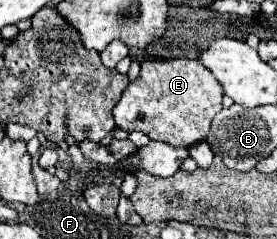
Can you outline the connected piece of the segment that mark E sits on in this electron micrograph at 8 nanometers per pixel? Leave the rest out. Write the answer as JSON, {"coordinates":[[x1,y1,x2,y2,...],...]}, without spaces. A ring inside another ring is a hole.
{"coordinates":[[151,59,141,63,141,75,123,91,119,103,113,107,113,119,115,127,127,133,141,131,155,141,167,141,175,147,191,147,207,137,211,119,221,111,221,99,223,89,219,89,219,83,211,77,211,71,203,69,197,59]]}

